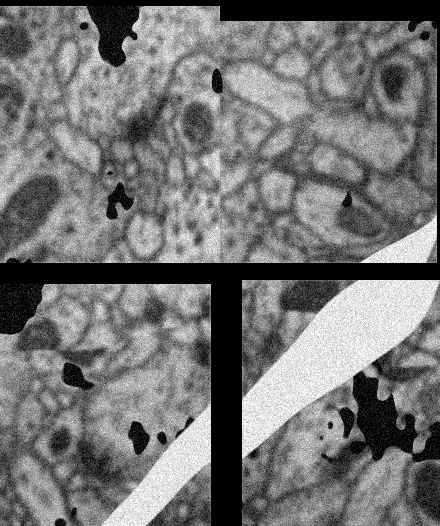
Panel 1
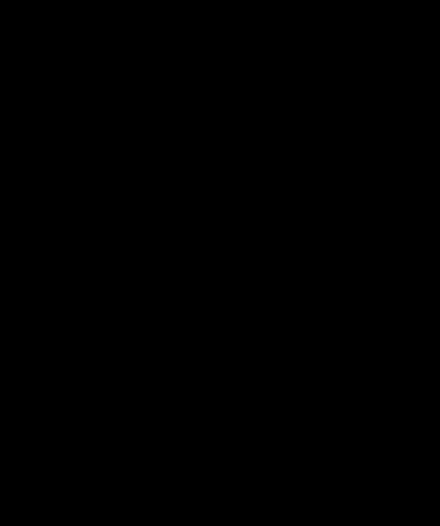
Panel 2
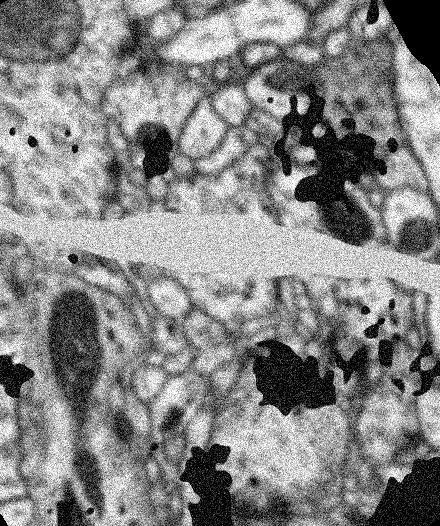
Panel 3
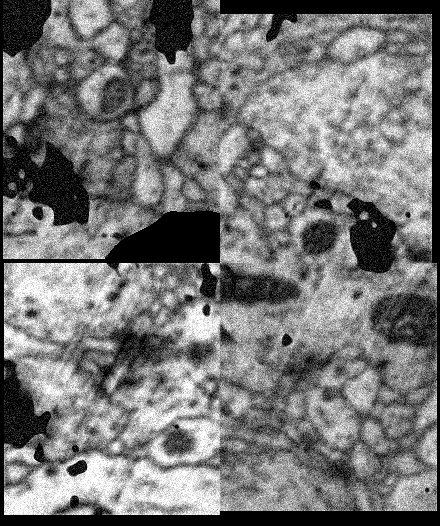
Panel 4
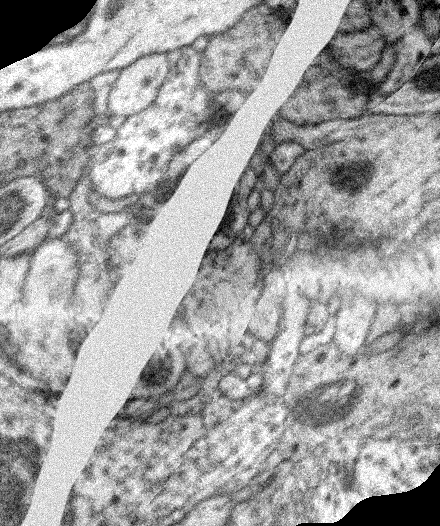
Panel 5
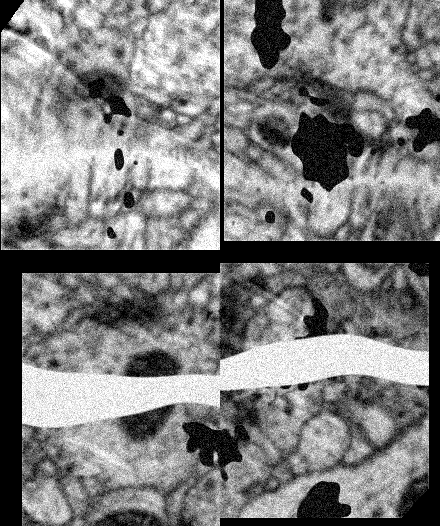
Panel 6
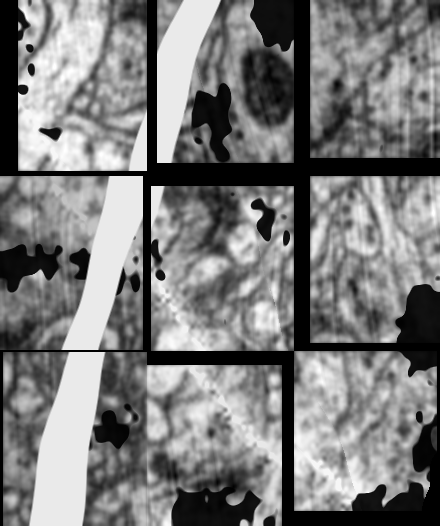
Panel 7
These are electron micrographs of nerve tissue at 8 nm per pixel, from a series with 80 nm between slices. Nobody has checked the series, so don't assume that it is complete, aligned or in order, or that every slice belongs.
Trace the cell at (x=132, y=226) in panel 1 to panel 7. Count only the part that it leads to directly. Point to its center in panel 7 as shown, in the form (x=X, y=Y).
(x=263, y=318)

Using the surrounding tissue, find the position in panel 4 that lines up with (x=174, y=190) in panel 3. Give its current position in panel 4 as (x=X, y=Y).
(x=263, y=236)

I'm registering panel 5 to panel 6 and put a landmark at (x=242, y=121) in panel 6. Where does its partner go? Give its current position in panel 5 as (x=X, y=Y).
(x=182, y=383)

